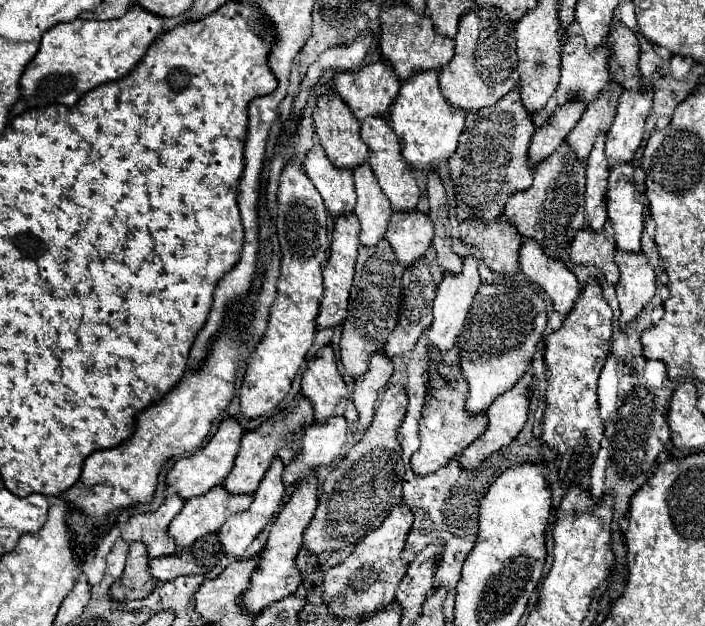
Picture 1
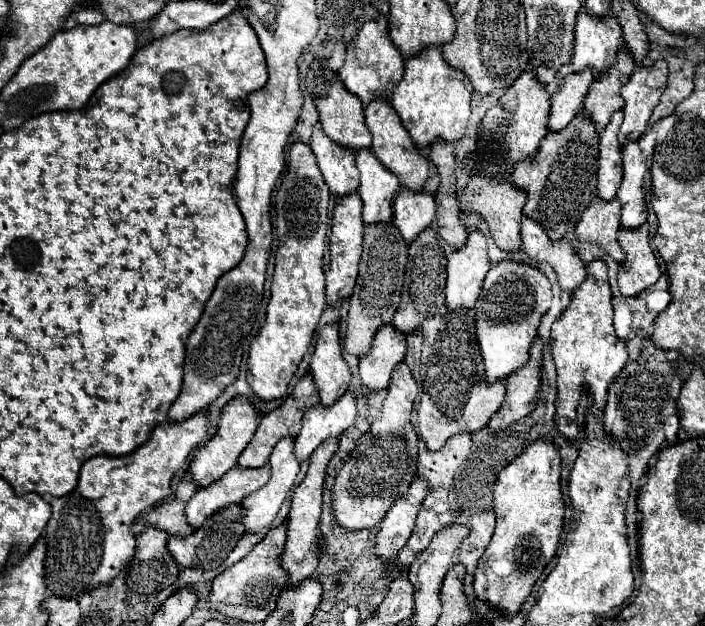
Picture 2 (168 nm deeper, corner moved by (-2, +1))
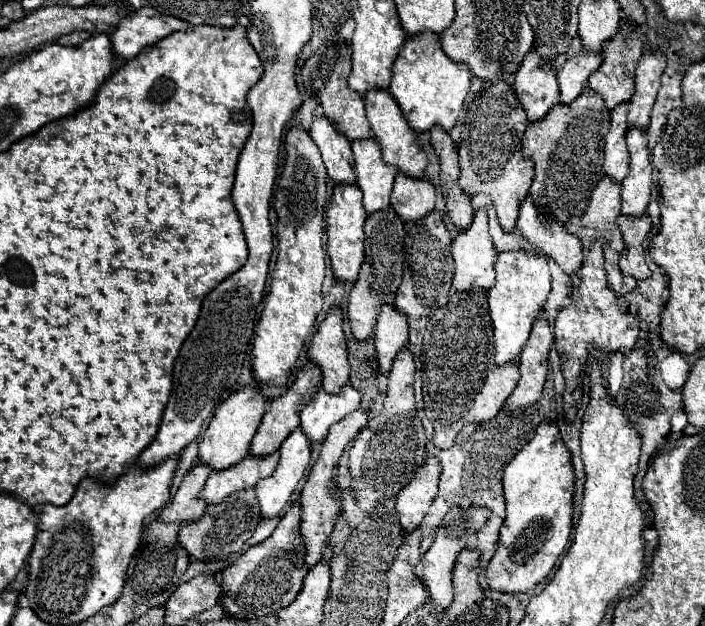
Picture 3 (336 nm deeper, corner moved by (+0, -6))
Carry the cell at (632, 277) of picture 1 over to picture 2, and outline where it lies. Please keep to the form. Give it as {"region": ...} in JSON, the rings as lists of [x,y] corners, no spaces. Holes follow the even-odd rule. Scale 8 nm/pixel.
{"region":[[[645,223],[637,229],[621,227],[617,239],[627,253],[619,269],[619,289],[625,297],[635,297],[661,277],[657,259],[649,247],[649,225]]]}

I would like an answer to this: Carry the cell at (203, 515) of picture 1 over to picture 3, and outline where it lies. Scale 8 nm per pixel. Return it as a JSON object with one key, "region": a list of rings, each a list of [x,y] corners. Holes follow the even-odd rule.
{"region":[[[279,452],[267,456],[267,458],[251,458],[247,456],[239,464],[221,470],[221,472],[211,472],[203,490],[201,490],[201,500],[207,504],[219,504],[223,502],[229,494],[255,488],[255,484],[269,474],[273,474],[275,466],[279,462]]]}

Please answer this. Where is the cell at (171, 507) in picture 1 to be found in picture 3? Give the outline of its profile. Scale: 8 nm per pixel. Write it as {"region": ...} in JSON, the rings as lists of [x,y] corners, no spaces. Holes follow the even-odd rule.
{"region":[[[197,464],[189,470],[189,474],[183,478],[175,498],[159,512],[161,522],[179,522],[179,524],[191,524],[197,522],[197,518],[205,512],[205,502],[201,502],[199,492],[211,474],[211,468]]]}

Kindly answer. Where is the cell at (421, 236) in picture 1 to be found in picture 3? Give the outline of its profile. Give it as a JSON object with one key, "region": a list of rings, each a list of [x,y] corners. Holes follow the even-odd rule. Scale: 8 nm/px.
{"region":[[[397,174],[391,206],[403,222],[423,220],[435,208],[435,188],[425,178],[409,178],[405,174]]]}

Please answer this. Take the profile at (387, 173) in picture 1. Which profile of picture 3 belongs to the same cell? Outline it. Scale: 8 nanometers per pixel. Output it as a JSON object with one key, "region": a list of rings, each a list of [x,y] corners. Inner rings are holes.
{"region":[[[371,90],[363,96],[363,100],[365,100],[365,114],[367,114],[367,120],[369,120],[371,130],[373,130],[373,138],[381,146],[383,162],[399,168],[399,172],[403,172],[411,178],[421,178],[425,174],[425,168],[427,168],[427,156],[419,148],[417,134],[409,128],[395,98],[389,94],[389,90]]]}

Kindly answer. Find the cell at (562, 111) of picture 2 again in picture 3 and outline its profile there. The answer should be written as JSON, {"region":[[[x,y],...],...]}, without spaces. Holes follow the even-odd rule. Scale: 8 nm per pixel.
{"region":[[[581,50],[575,58],[569,58],[561,72],[557,72],[561,104],[571,104],[583,90],[587,78],[601,66],[601,54],[585,54]]]}

